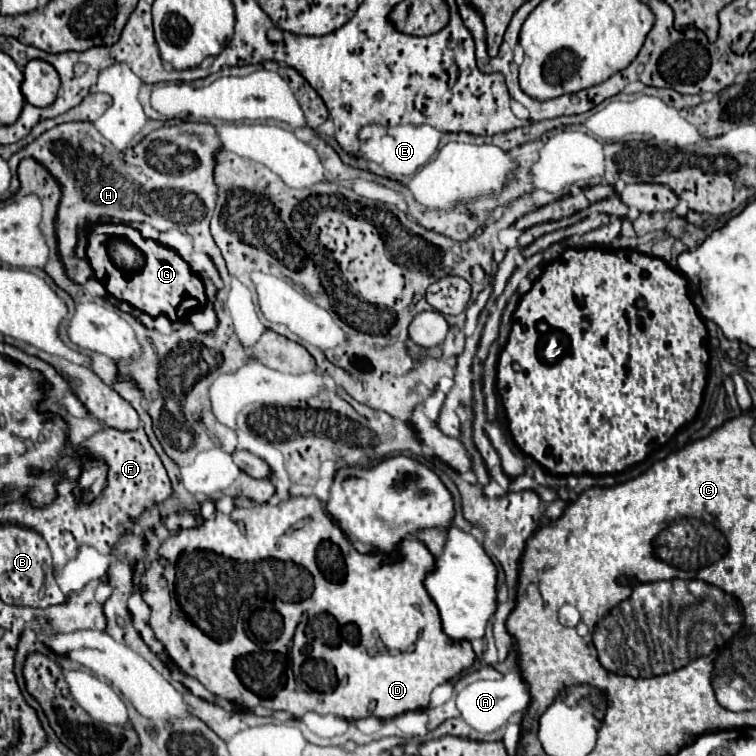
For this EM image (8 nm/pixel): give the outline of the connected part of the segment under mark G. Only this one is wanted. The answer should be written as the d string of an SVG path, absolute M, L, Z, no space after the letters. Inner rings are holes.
M100 222L88 224L86 240L88 240L86 256L88 256L88 262L94 270L94 276L118 300L132 304L134 308L150 314L152 318L164 314L170 320L178 320L178 306L188 298L198 300L200 306L206 304L202 280L196 274L192 274L190 266L174 250L166 248L164 244L160 244L156 240L144 240L142 234L138 230L134 230L132 226L128 226L128 224L100 224ZM108 238L124 238L126 242L136 246L144 254L144 266L140 270L124 270L124 268L114 266L114 262L108 258L108 252L106 252Z

